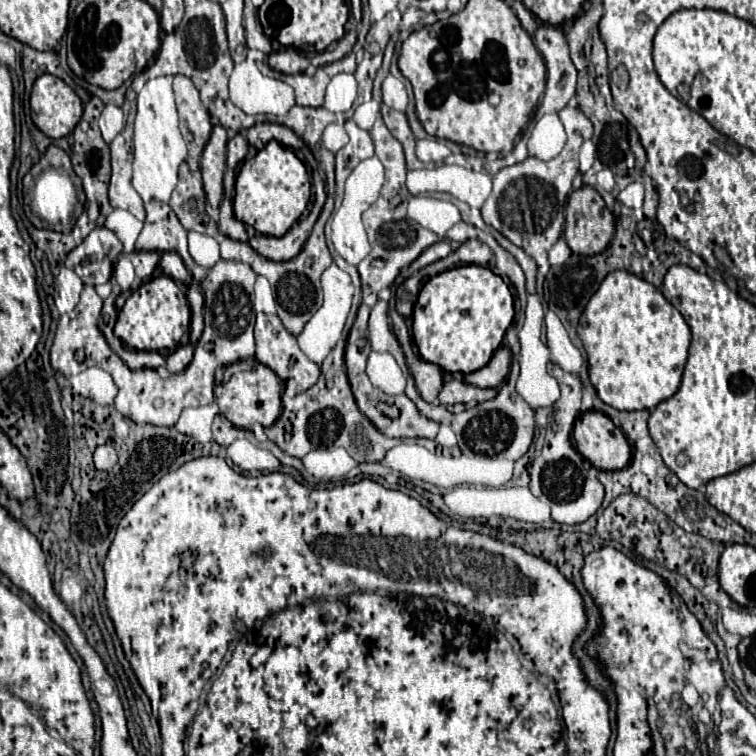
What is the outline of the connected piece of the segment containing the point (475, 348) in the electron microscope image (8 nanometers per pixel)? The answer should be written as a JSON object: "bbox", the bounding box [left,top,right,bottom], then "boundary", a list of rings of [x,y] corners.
{"bbox":[413,266,513,374],"boundary":[[[457,266],[445,270],[423,286],[415,312],[413,336],[423,360],[455,374],[471,374],[487,366],[513,322],[513,294],[509,286],[485,266]]]}

